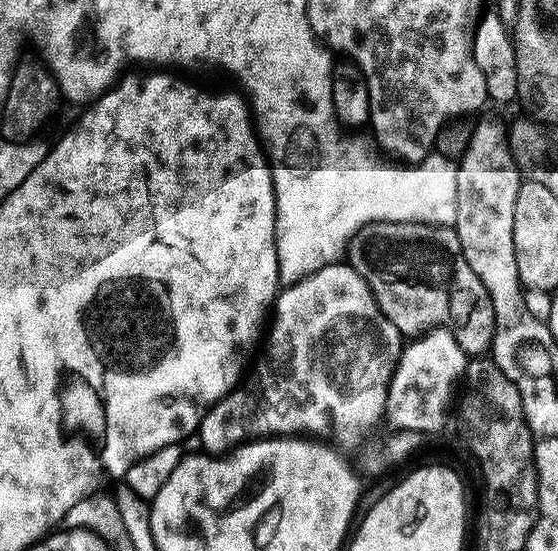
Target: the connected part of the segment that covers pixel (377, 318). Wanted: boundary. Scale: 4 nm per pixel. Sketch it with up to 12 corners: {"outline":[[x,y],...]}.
{"outline":[[348,264],[318,308],[277,295],[262,355],[202,418],[219,455],[259,436],[329,435],[366,350],[390,375],[404,338]]}

